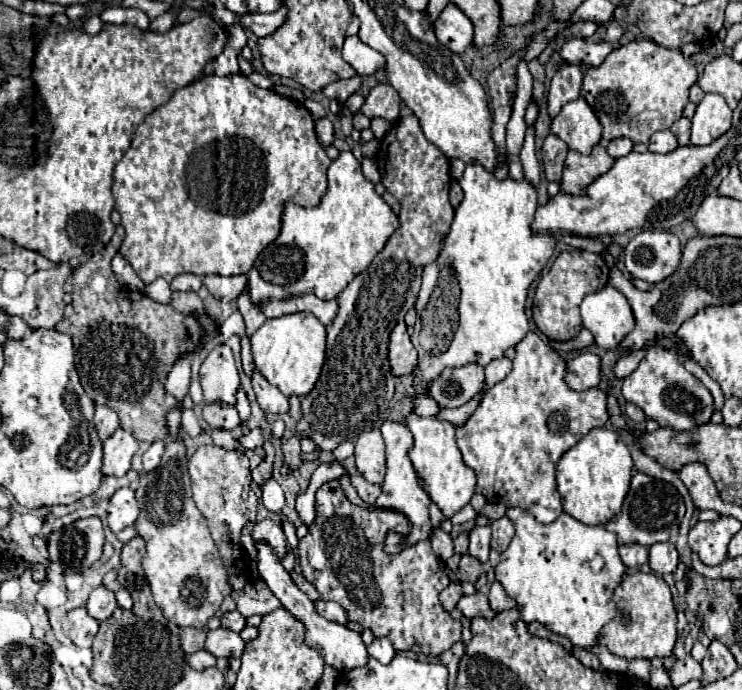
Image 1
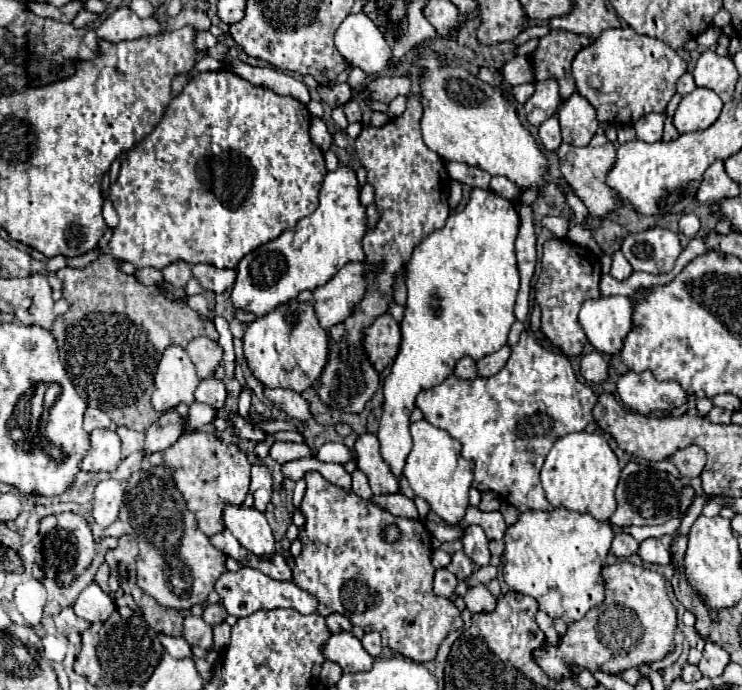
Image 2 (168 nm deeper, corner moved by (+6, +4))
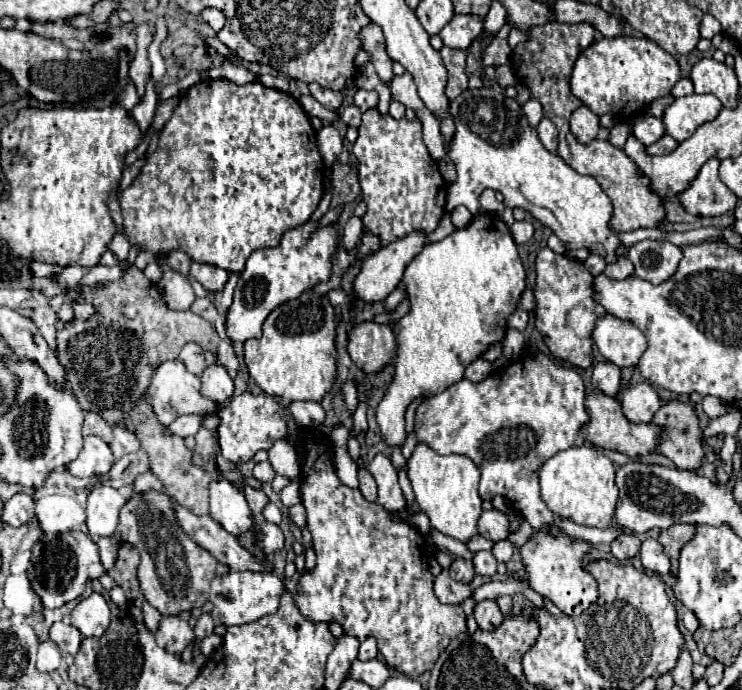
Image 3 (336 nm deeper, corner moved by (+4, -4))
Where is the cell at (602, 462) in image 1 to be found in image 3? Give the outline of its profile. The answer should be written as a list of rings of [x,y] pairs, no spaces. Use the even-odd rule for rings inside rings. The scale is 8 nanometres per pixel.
[[[572,446],[564,452],[558,452],[552,456],[542,468],[540,468],[540,494],[546,506],[560,518],[568,518],[576,524],[584,526],[596,526],[596,528],[608,528],[614,520],[614,510],[618,502],[618,488],[616,488],[616,470],[614,464],[602,454],[600,448],[596,446]]]

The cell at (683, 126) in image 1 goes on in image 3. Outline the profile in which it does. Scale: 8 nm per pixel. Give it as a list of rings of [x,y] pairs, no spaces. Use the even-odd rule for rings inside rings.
[[[664,134],[656,144],[648,146],[646,152],[648,152],[648,154],[658,154],[658,156],[660,156],[660,154],[668,154],[668,152],[672,152],[676,146],[678,146],[678,142],[676,142],[672,136]]]

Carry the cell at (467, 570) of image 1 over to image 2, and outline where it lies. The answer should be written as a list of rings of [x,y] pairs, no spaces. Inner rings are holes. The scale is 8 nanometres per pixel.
[[[458,550],[458,552],[454,552],[452,554],[452,562],[448,564],[448,570],[458,578],[458,580],[464,580],[464,578],[468,578],[472,572],[474,572],[474,562],[462,552],[462,550]]]

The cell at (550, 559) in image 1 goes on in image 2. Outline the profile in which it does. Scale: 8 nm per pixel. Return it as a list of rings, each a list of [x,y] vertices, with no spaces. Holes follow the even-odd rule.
[[[554,508],[552,512],[522,512],[518,522],[510,526],[504,536],[504,580],[514,592],[536,598],[540,610],[548,612],[550,618],[562,618],[566,624],[572,624],[604,600],[604,580],[600,576],[600,570],[610,550],[612,538],[612,526],[608,522],[598,522],[588,514],[570,512],[566,508]]]

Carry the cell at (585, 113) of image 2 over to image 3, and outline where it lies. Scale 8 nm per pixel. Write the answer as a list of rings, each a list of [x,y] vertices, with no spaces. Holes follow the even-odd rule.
[[[580,106],[572,112],[570,130],[572,130],[572,134],[576,136],[576,140],[580,144],[590,144],[596,138],[598,130],[600,130],[600,120],[590,108]]]

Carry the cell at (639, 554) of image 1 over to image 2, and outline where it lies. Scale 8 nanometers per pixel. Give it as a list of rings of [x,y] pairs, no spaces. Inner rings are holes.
[[[616,534],[610,552],[618,558],[630,558],[632,554],[638,552],[638,542],[630,534]]]

